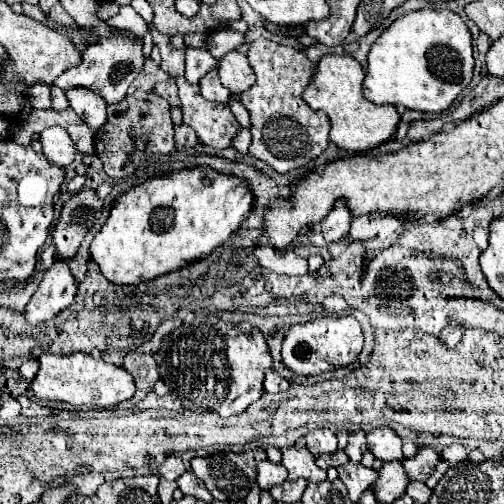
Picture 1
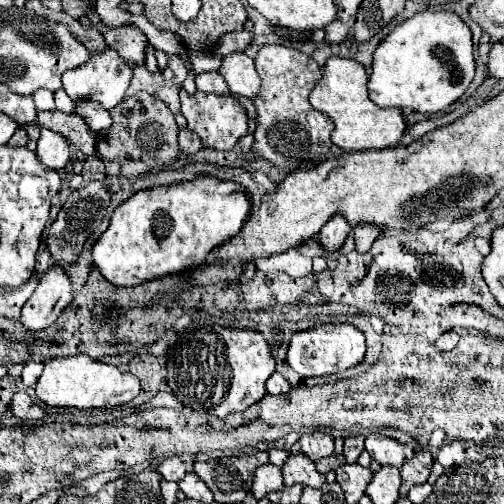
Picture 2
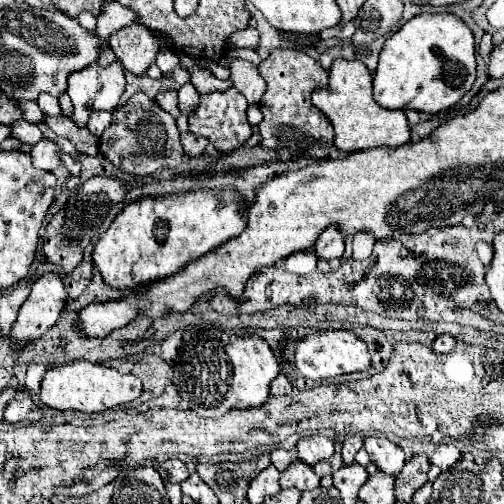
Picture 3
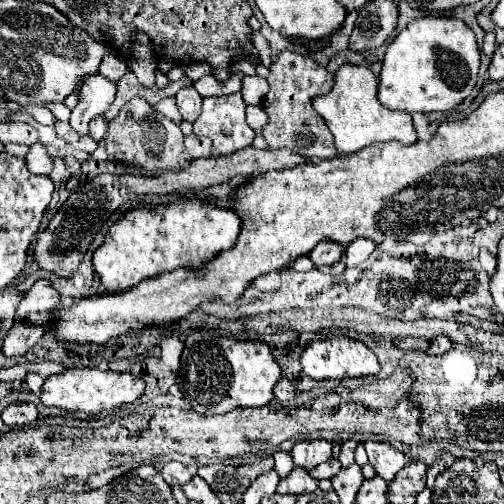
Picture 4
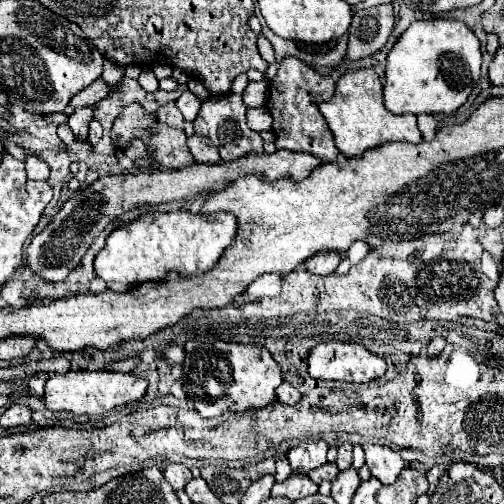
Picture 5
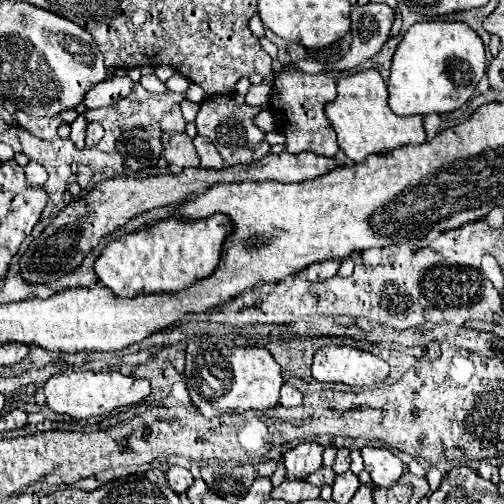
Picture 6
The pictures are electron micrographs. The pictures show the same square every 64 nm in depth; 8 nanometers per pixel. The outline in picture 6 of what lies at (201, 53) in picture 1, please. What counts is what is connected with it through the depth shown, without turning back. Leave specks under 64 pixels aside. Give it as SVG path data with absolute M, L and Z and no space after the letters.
M182 100L180 102L180 108L182 108L182 114L184 114L184 118L186 118L186 122L194 122L194 118L196 118L196 114L198 114L198 108L200 108L200 104L196 104L196 102L190 102L190 100Z

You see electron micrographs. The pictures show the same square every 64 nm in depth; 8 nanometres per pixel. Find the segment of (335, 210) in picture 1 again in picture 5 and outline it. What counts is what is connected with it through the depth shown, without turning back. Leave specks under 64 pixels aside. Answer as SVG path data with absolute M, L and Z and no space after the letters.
M320 252L320 256L310 256L306 260L306 268L312 274L332 274L340 262L340 254L336 252Z

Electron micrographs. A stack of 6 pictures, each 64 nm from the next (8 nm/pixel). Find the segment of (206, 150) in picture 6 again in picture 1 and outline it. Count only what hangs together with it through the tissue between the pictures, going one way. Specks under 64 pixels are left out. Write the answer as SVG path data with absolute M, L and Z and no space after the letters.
M178 124L174 126L174 142L178 146L196 146L198 144L198 138L196 138L196 132L192 128L188 128L186 124Z

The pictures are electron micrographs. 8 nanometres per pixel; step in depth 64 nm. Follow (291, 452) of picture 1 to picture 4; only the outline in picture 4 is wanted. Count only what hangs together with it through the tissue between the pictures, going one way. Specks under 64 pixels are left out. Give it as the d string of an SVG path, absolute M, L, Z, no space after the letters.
M294 468L286 478L280 480L278 484L278 492L280 494L308 494L308 492L314 492L318 488L318 480L310 476L310 472L306 472L304 468Z

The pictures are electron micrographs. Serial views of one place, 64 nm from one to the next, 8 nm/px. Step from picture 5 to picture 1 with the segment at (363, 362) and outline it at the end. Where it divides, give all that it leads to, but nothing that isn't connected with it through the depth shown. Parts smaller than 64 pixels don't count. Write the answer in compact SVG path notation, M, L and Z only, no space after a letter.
M316 318L306 324L294 324L288 328L282 340L282 360L284 364L302 376L316 376L328 370L334 370L338 366L346 366L356 360L356 356L362 350L362 328L356 322L356 318Z

